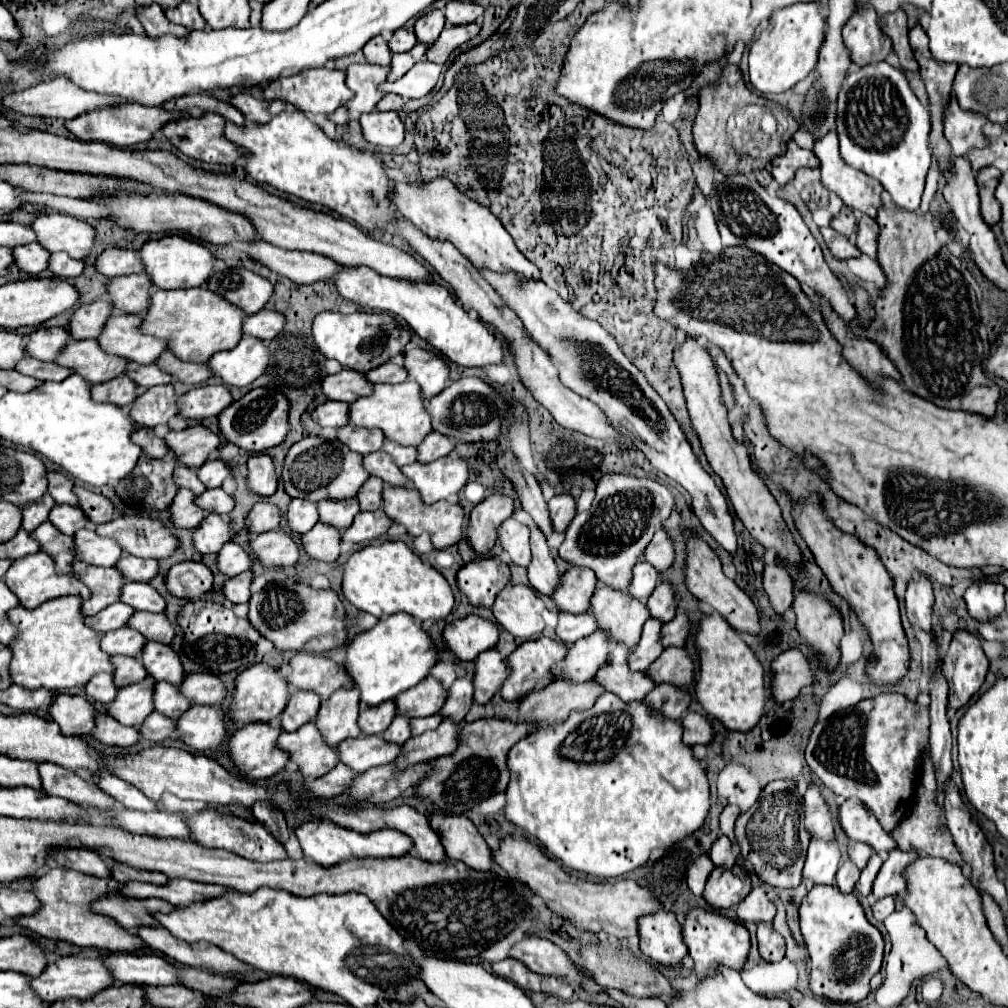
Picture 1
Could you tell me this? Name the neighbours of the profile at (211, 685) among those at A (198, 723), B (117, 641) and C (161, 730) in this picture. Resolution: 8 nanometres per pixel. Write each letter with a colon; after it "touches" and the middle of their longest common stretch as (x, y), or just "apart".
A: touches (205, 705)
B: apart
C: apart

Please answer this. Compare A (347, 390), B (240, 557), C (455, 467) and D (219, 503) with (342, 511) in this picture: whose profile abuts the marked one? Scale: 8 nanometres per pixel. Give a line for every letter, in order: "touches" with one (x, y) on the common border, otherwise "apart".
A: apart
B: apart
C: apart
D: apart

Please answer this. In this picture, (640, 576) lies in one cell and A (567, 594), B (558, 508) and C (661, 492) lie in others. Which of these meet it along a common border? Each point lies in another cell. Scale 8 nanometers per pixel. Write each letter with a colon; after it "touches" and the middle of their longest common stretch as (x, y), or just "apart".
A: apart
B: apart
C: touches (632, 573)

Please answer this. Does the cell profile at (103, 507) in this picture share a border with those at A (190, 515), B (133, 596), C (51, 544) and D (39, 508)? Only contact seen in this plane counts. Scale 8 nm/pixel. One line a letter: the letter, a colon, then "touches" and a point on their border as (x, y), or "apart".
A: apart
B: apart
C: apart
D: apart

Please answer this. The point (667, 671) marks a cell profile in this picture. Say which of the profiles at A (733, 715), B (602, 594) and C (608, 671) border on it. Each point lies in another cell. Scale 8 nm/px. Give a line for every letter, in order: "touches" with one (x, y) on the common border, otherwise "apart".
A: touches (695, 675)
B: apart
C: touches (650, 677)

